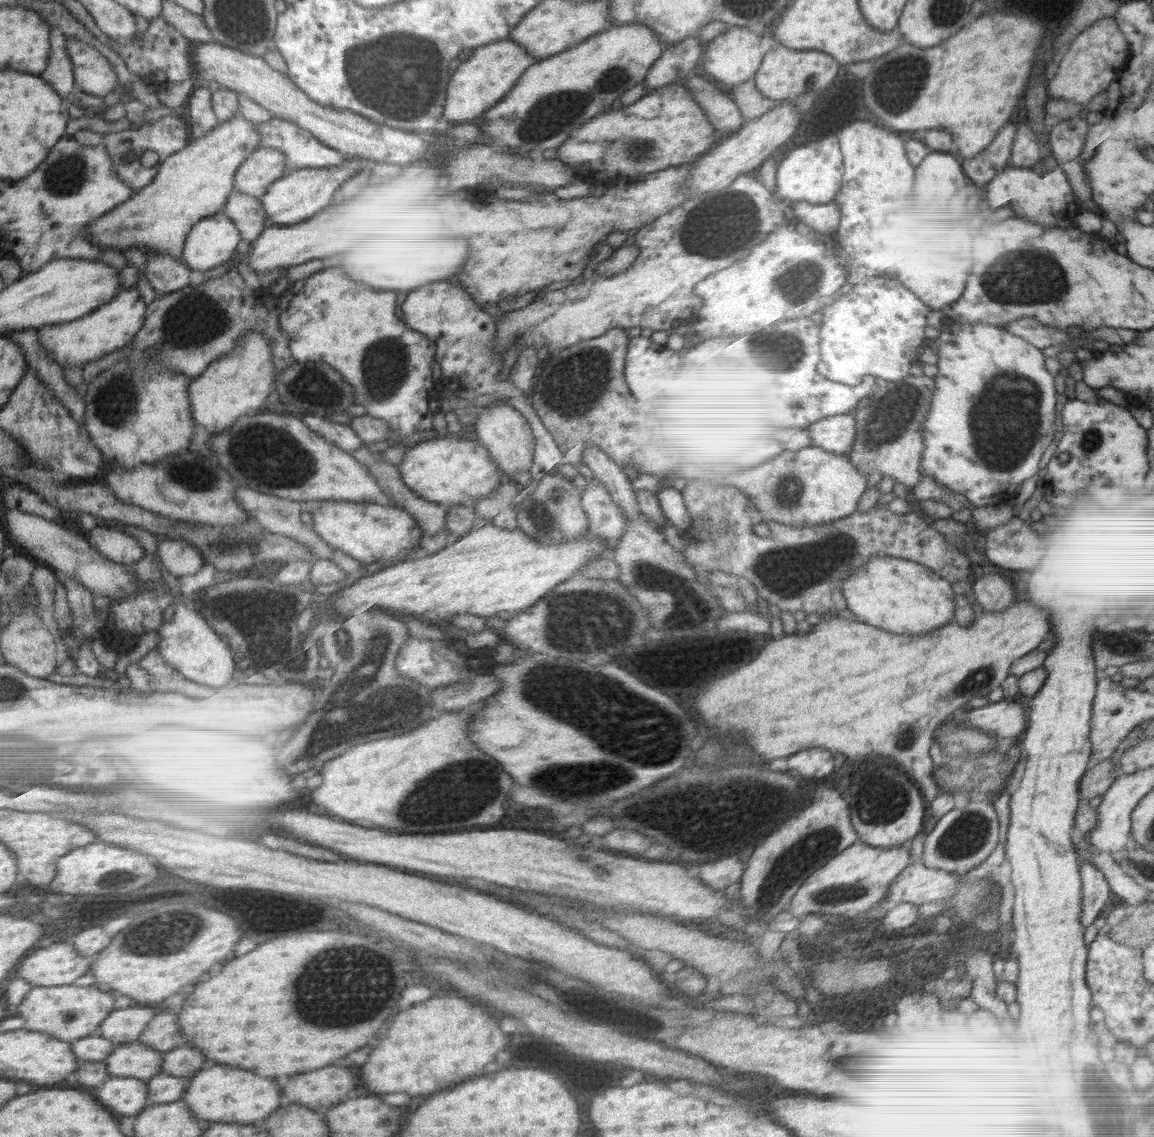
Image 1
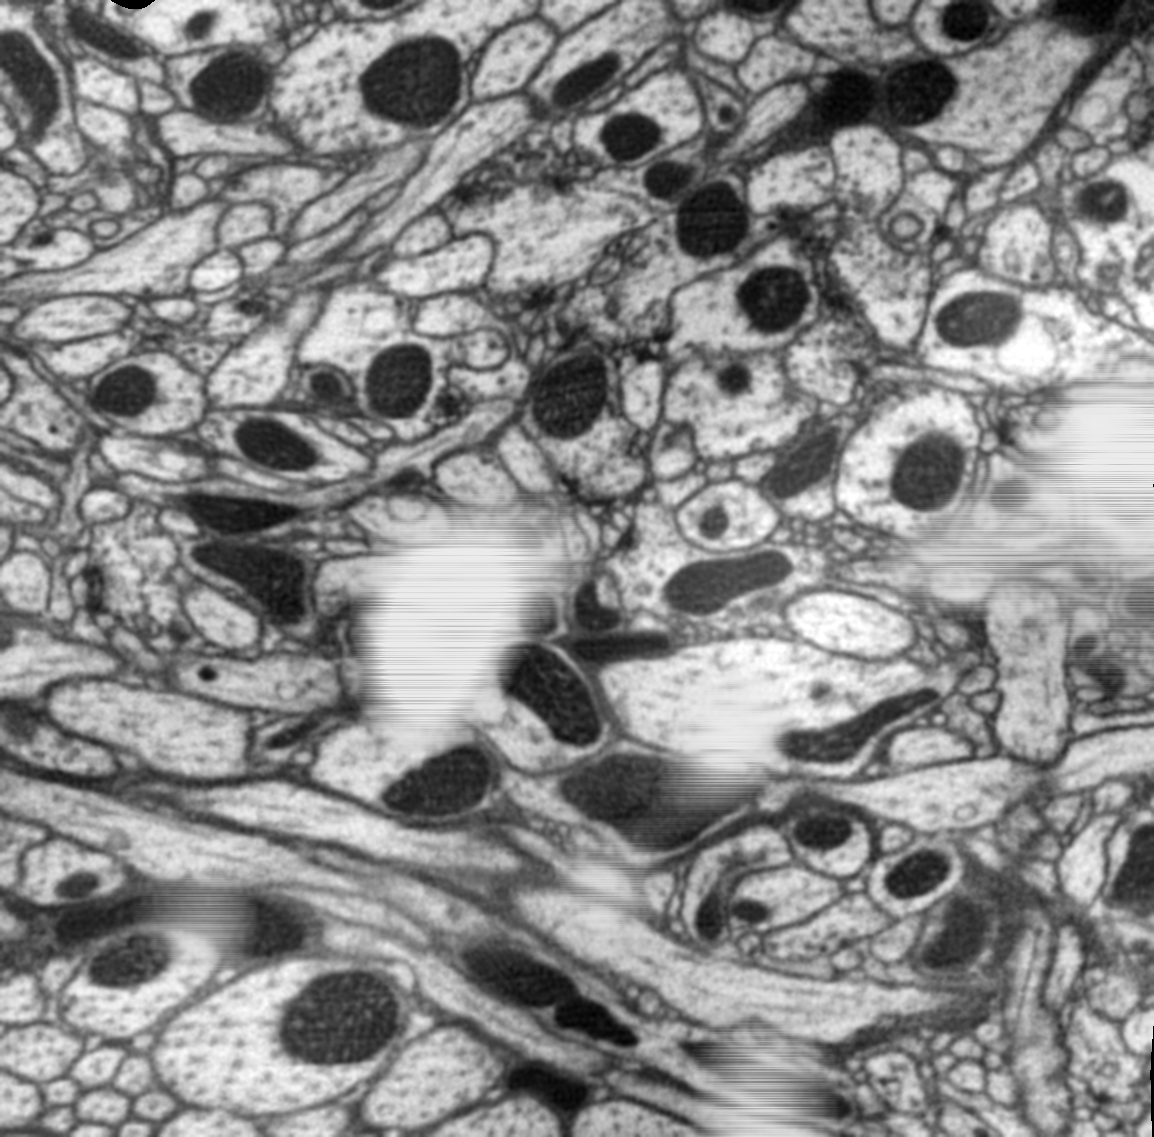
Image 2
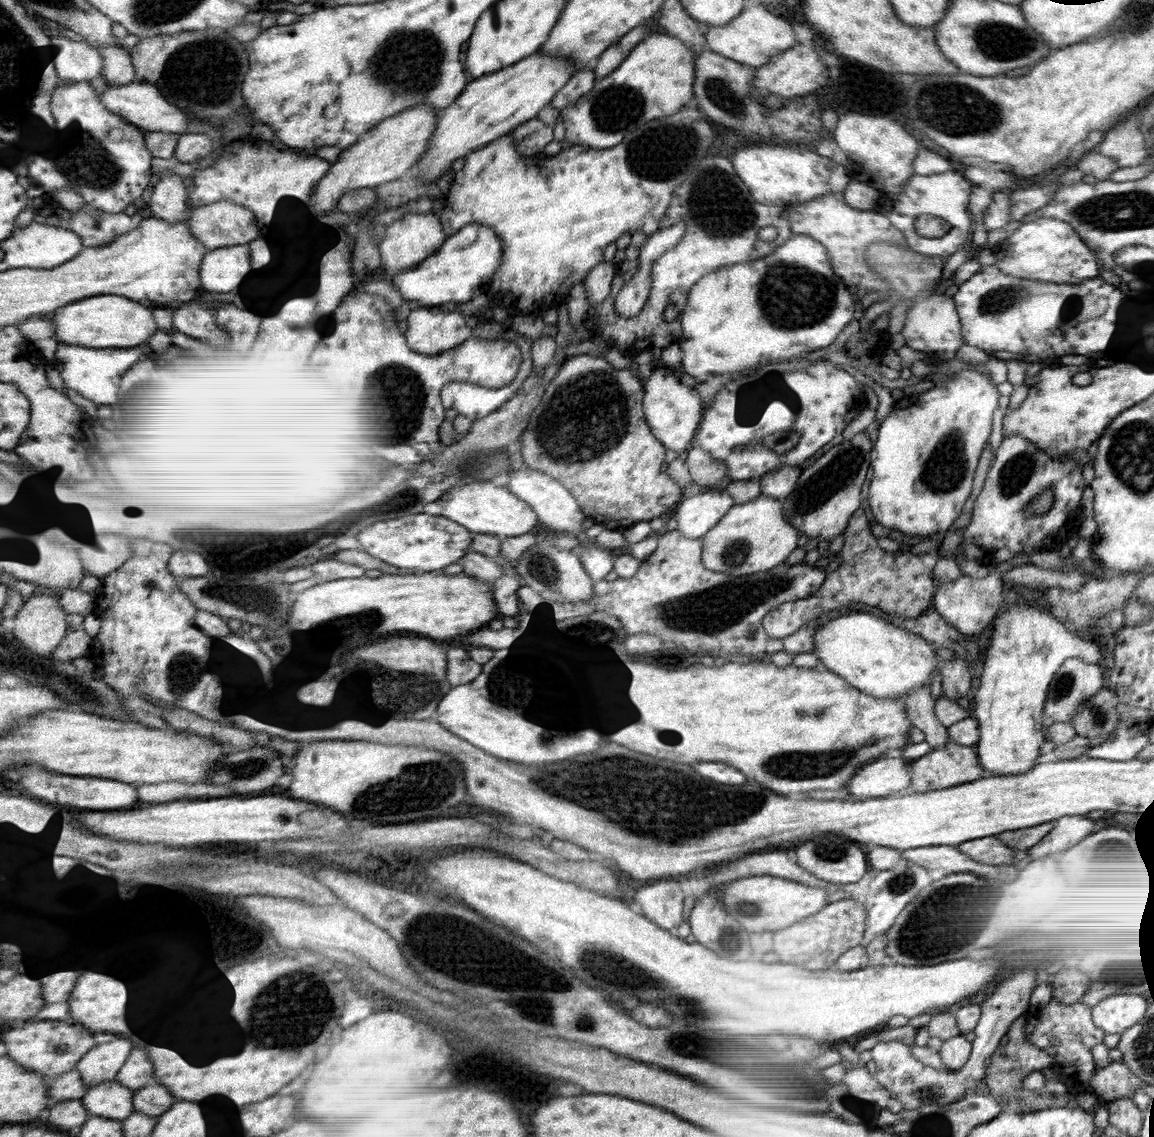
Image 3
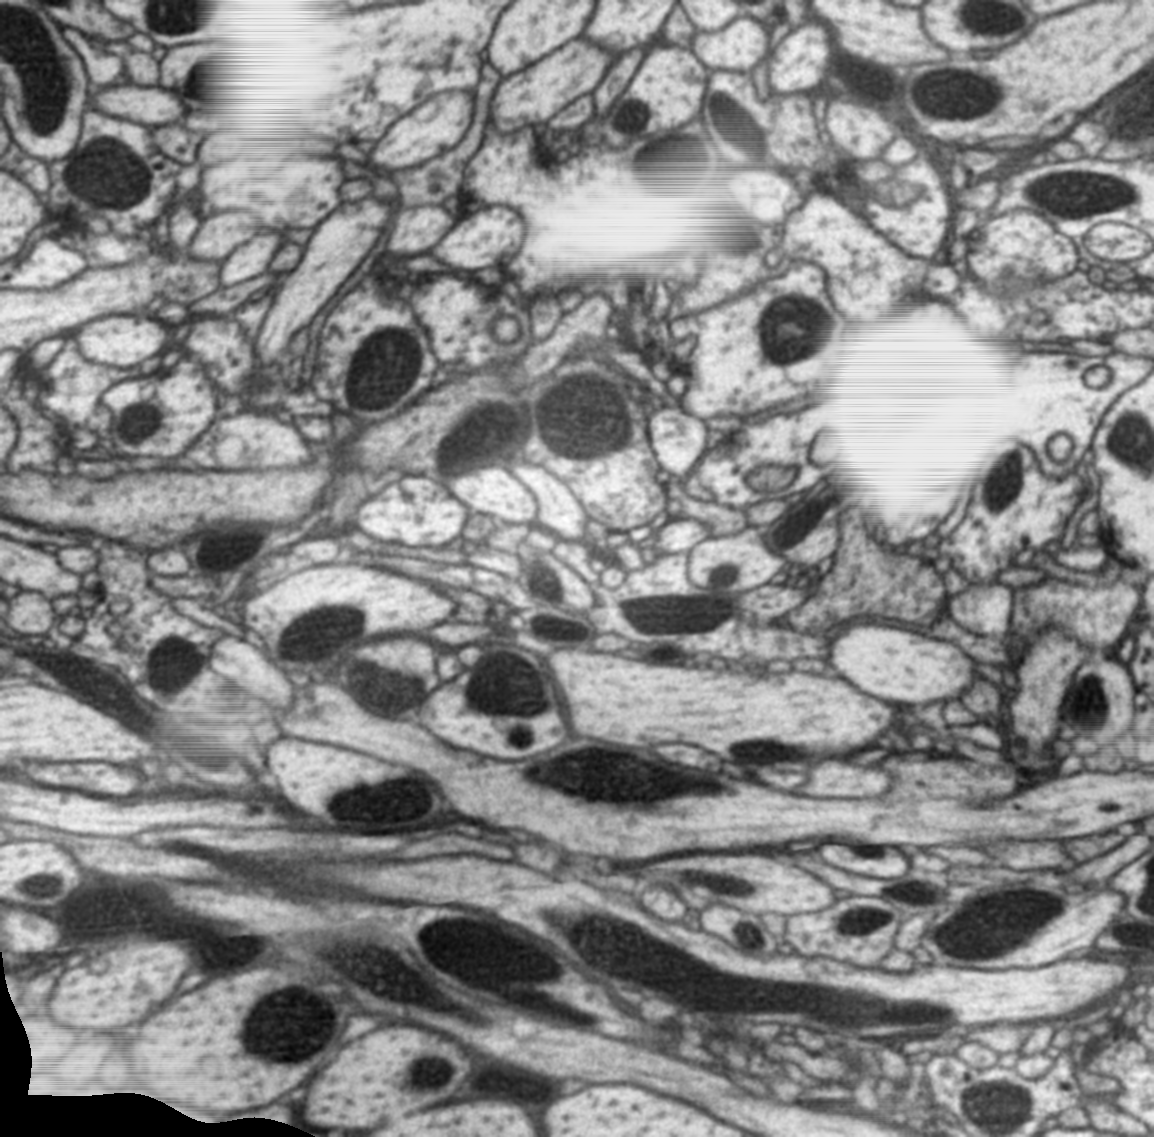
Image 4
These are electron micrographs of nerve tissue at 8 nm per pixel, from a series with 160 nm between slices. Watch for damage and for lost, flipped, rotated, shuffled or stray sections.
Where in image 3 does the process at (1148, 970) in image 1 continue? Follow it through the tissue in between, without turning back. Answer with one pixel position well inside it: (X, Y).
(1115, 1014)

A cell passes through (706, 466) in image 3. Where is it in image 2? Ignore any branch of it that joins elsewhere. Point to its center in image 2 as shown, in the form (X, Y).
(670, 453)

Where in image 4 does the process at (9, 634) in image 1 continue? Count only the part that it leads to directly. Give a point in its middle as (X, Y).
(31, 614)

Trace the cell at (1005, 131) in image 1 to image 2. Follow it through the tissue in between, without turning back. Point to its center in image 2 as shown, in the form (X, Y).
(982, 193)

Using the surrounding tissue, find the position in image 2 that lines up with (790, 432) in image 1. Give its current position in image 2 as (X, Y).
(731, 458)

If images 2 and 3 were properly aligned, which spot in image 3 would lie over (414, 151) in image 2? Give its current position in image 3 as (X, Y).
(404, 140)

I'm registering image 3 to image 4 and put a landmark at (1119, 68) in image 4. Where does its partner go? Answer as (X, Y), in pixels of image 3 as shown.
(1148, 92)

